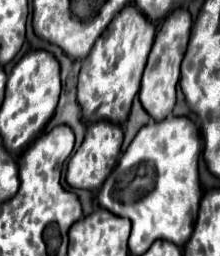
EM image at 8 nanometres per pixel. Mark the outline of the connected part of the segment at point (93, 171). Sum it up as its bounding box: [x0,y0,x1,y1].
[67,121,123,191]

